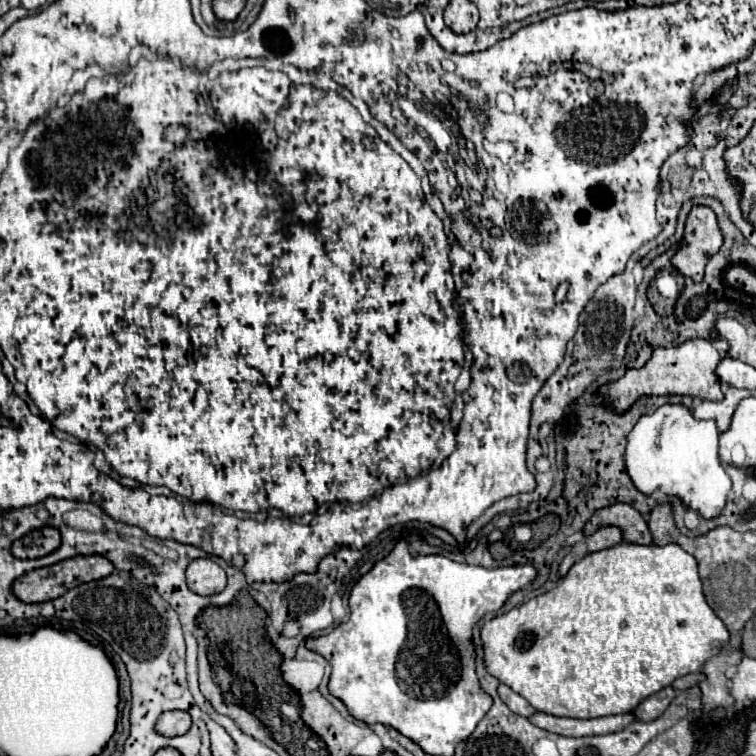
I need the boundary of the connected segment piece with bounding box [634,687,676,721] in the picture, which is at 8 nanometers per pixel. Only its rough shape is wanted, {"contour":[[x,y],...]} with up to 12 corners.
{"contour":[[672,687],[650,695],[634,711],[638,721],[654,721],[672,703]]}

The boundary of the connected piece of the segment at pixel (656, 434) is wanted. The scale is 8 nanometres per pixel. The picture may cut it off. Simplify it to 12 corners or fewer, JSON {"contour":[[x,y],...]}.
{"contour":[[666,403],[626,435],[638,491],[706,519],[732,481],[714,421]]}

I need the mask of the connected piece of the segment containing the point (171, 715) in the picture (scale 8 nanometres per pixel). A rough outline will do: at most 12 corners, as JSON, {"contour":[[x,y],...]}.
{"contour":[[166,711],[156,729],[166,737],[184,735],[192,719],[188,711]]}

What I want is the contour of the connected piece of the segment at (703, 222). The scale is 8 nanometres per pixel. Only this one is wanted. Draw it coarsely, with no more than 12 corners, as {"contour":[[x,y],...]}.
{"contour":[[694,205],[672,265],[702,281],[720,247],[714,211]]}

